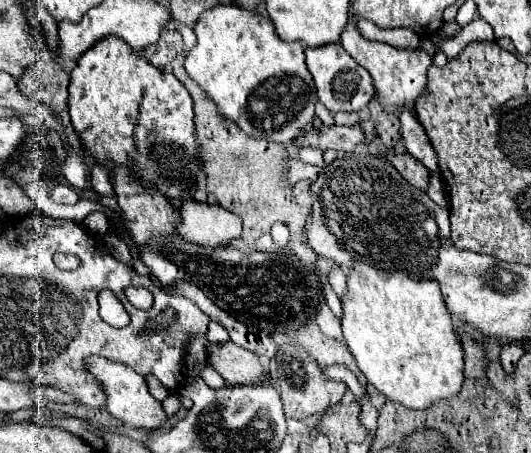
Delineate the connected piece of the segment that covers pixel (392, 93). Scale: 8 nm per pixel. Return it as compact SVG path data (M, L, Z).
M354 20L348 22L346 32L340 38L340 44L344 46L344 50L350 52L350 56L360 66L364 66L370 72L372 84L376 88L376 98L384 106L384 110L396 112L396 108L402 108L402 106L414 110L414 102L420 96L424 96L424 92L426 92L426 84L428 84L426 70L432 64L432 58L422 48L416 48L416 50L410 50L410 48L394 48L394 46L384 44L384 42L366 40L366 38L362 38L358 34L358 30L354 26Z

